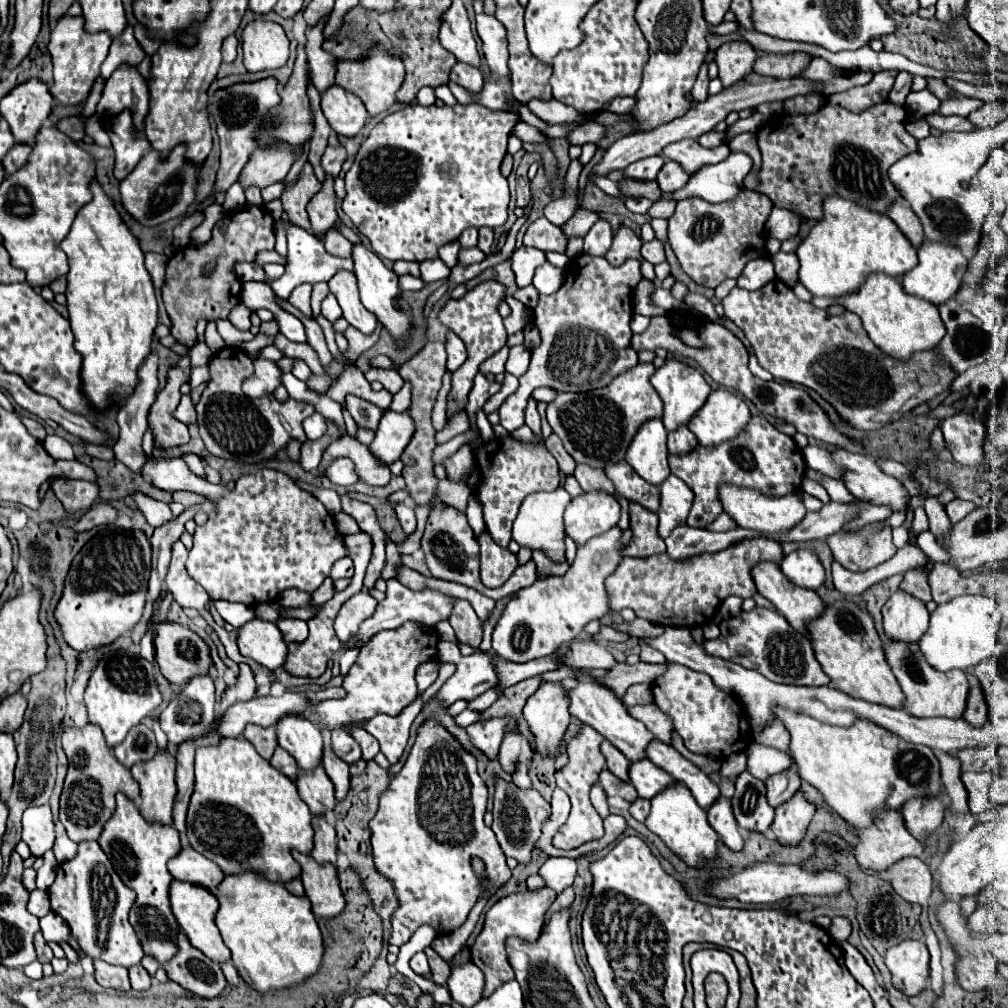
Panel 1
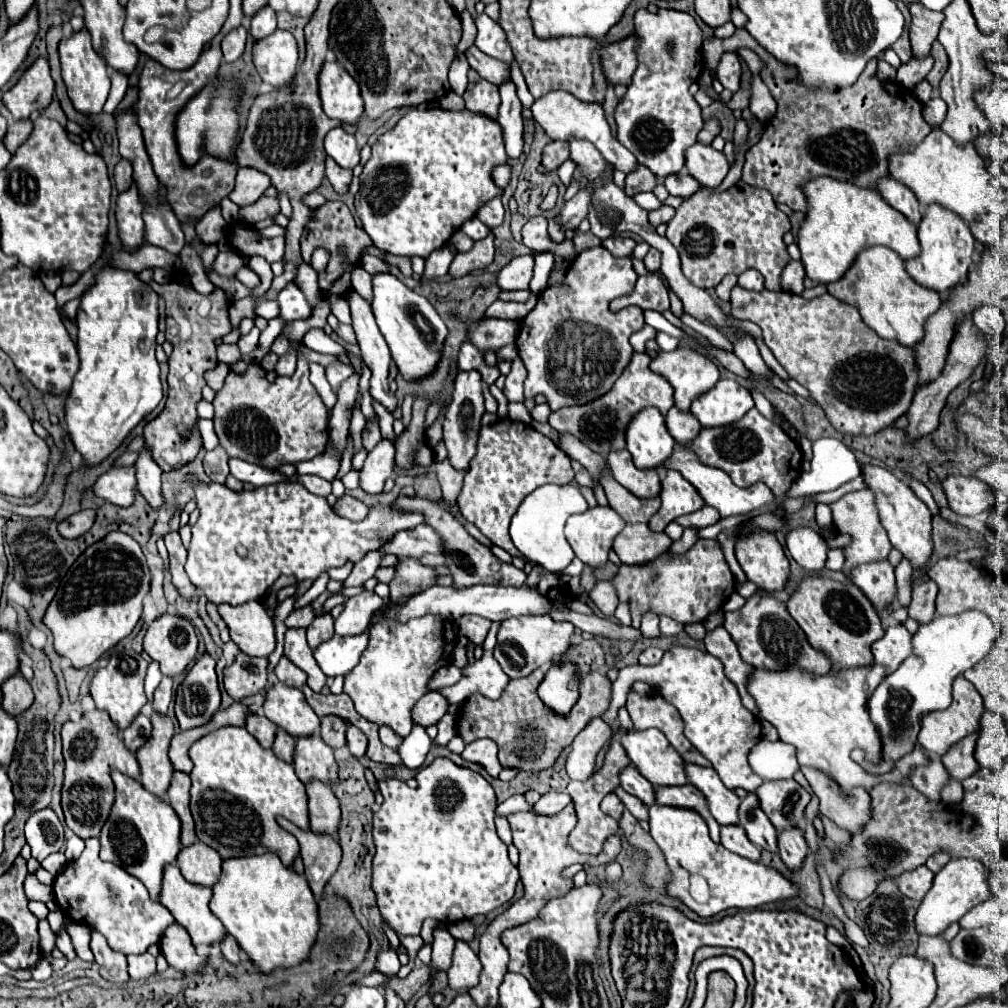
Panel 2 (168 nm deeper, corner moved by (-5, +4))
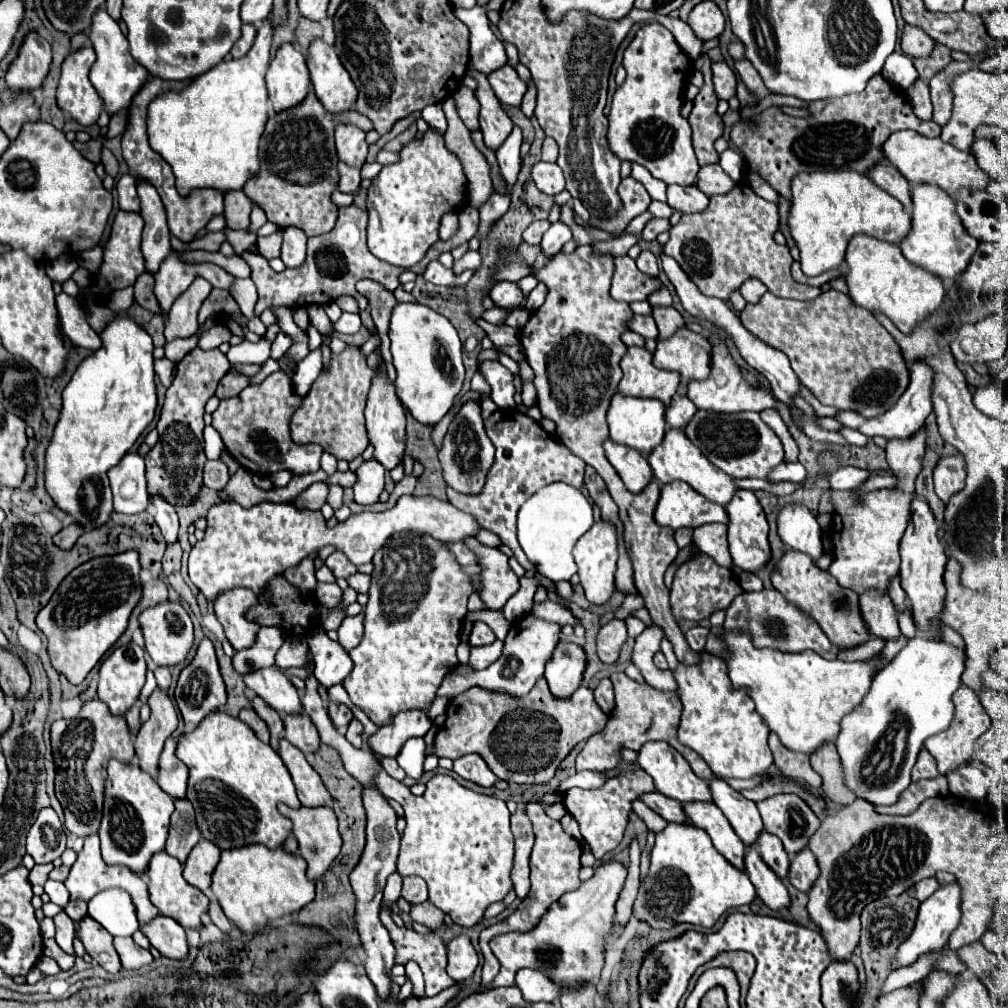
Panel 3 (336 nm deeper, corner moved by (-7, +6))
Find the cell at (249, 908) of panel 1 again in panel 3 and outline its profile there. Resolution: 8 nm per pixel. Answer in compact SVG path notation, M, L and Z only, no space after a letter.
M247 845L247 849L229 849L213 873L213 897L229 921L243 933L257 933L275 919L303 909L315 897L315 883L305 877L305 861L285 849L267 849L265 845Z

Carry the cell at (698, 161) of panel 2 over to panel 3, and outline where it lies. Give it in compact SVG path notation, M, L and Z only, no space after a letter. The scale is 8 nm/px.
M719 163L713 165L703 165L697 173L697 187L705 193L705 195L723 195L727 193L731 187L735 185L735 181L721 169Z

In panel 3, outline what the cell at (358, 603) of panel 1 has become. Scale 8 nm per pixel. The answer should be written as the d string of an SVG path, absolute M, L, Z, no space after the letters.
M363 611L359 613L359 615L355 615L355 617L345 617L343 621L341 621L341 625L339 625L339 629L337 629L337 633L339 633L339 643L347 649L347 651L351 651L355 645L359 645L359 641L363 639Z

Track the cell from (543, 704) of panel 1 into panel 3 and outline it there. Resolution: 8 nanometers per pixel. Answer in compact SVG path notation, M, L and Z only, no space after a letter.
M561 641L553 653L553 659L547 663L545 679L549 683L551 693L557 699L571 697L583 679L583 671L587 665L587 657L581 645Z

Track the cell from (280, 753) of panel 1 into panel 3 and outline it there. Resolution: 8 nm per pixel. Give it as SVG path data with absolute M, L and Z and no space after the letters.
M259 697L253 699L253 709L269 725L269 729L271 729L271 747L275 751L279 751L279 741L281 741L281 733L283 733L283 721L281 721L281 717L267 703L263 703L263 699L259 699Z

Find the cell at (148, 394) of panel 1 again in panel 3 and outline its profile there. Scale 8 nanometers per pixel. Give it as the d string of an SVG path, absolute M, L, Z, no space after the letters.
M151 495L151 497L149 497L149 511L153 513L155 523L159 525L165 541L167 541L167 543L177 541L179 521L177 521L175 507L173 507L163 495Z

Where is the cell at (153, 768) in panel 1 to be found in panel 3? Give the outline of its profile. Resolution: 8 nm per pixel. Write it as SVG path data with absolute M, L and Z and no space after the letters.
M159 687L149 697L149 707L151 707L151 717L149 721L143 723L143 727L137 733L135 753L139 759L139 767L153 779L157 779L159 755L163 751L163 743L177 729L177 711L169 695Z

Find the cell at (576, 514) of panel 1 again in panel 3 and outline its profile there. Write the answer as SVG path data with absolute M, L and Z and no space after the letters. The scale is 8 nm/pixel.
M595 521L591 529L575 543L573 557L579 567L581 585L585 589L585 595L591 603L601 605L605 603L613 589L615 589L615 569L617 569L617 527L611 525L611 521Z

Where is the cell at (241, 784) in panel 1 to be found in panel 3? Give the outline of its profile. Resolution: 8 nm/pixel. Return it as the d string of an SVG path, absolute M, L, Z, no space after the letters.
M215 711L207 715L197 729L185 733L179 739L177 755L189 767L187 799L193 803L193 809L197 813L197 827L207 841L215 843L221 851L255 843L263 843L269 849L279 849L285 845L287 837L293 831L293 825L277 811L277 803L285 803L291 809L299 809L301 805L295 793L295 785L279 753L271 749L271 745L259 741L249 725L223 711Z

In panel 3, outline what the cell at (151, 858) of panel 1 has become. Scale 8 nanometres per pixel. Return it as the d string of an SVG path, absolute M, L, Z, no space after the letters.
M115 759L107 765L105 807L99 829L103 861L109 865L125 865L135 875L145 875L151 857L165 851L169 837L169 819L173 813L173 799L139 769L137 763L123 765Z

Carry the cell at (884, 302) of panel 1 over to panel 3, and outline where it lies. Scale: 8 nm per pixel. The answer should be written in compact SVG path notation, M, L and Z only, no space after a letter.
M867 235L853 237L847 247L845 267L849 269L845 275L845 283L849 287L849 295L855 305L867 309L873 315L885 315L893 321L893 325L901 333L911 333L919 327L935 309L943 305L945 287L941 281L935 281L931 273L923 273L923 269L915 269L911 261L907 261L899 249L899 245L891 245Z

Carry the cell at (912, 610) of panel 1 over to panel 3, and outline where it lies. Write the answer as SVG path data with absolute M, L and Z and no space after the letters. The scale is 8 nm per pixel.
M721 631L721 635L727 641L727 647L731 651L731 655L727 659L727 667L729 667L729 677L733 681L733 687L749 687L751 699L755 701L757 713L761 715L763 723L767 723L767 727L779 735L781 743L787 749L799 751L805 755L815 753L825 743L837 741L839 731L841 731L841 719L863 701L863 697L871 689L873 675L879 671L879 667L883 663L883 657L879 653L867 661L853 661L853 663L839 661L839 659L827 661L827 659L815 655L815 651L779 653L777 649L757 649L757 647L753 647L749 635L739 633L739 631L735 631L735 633Z

